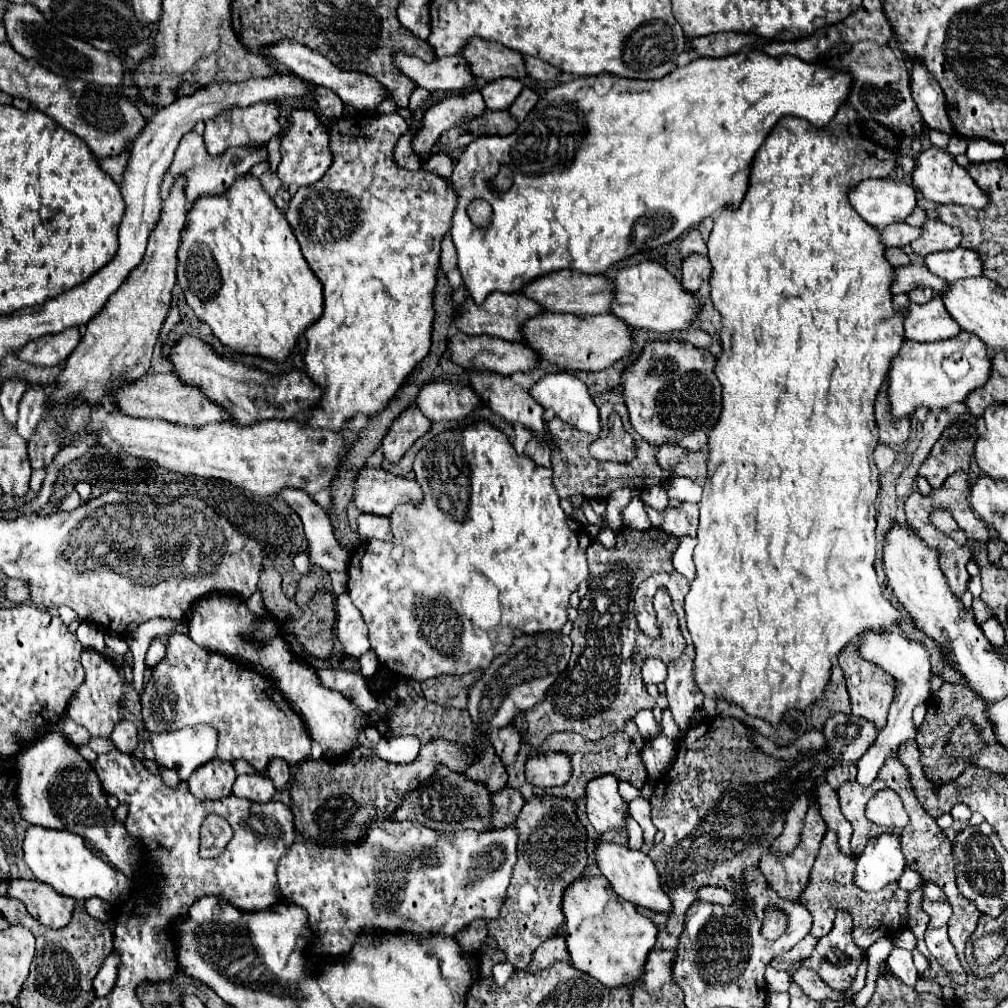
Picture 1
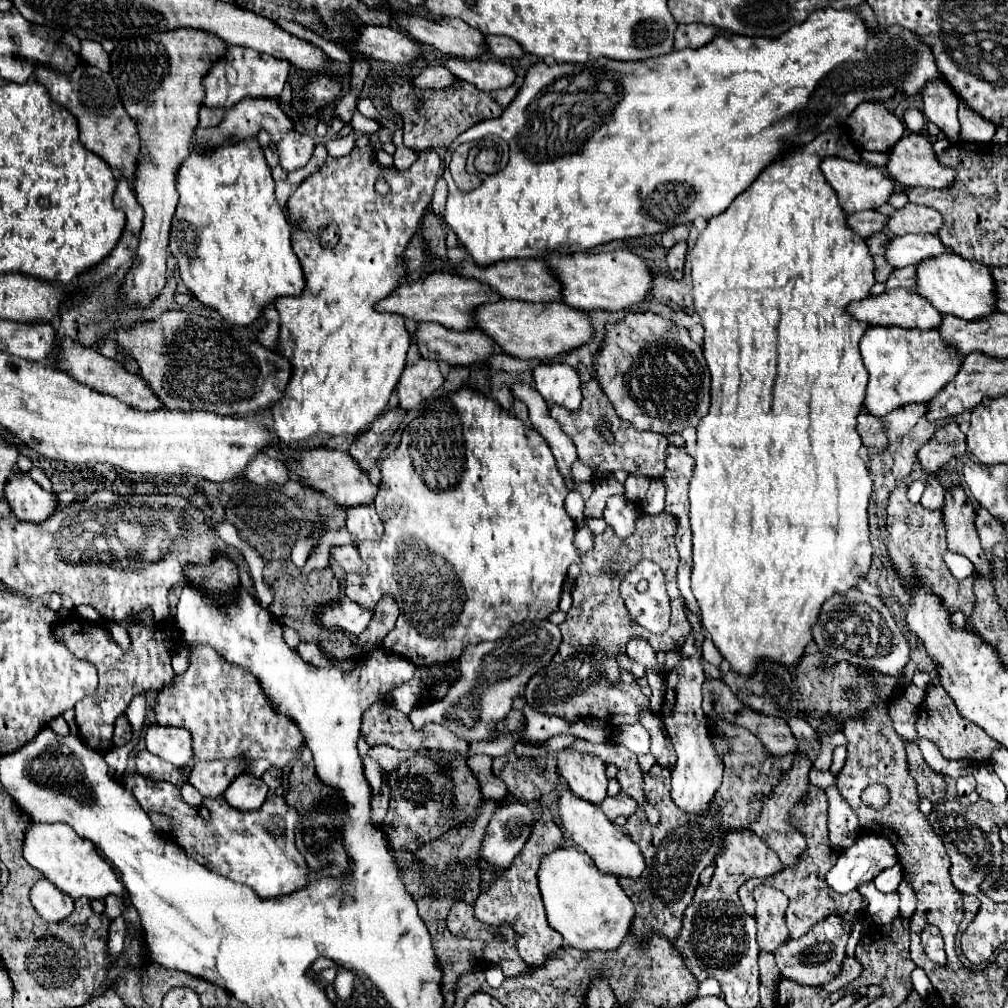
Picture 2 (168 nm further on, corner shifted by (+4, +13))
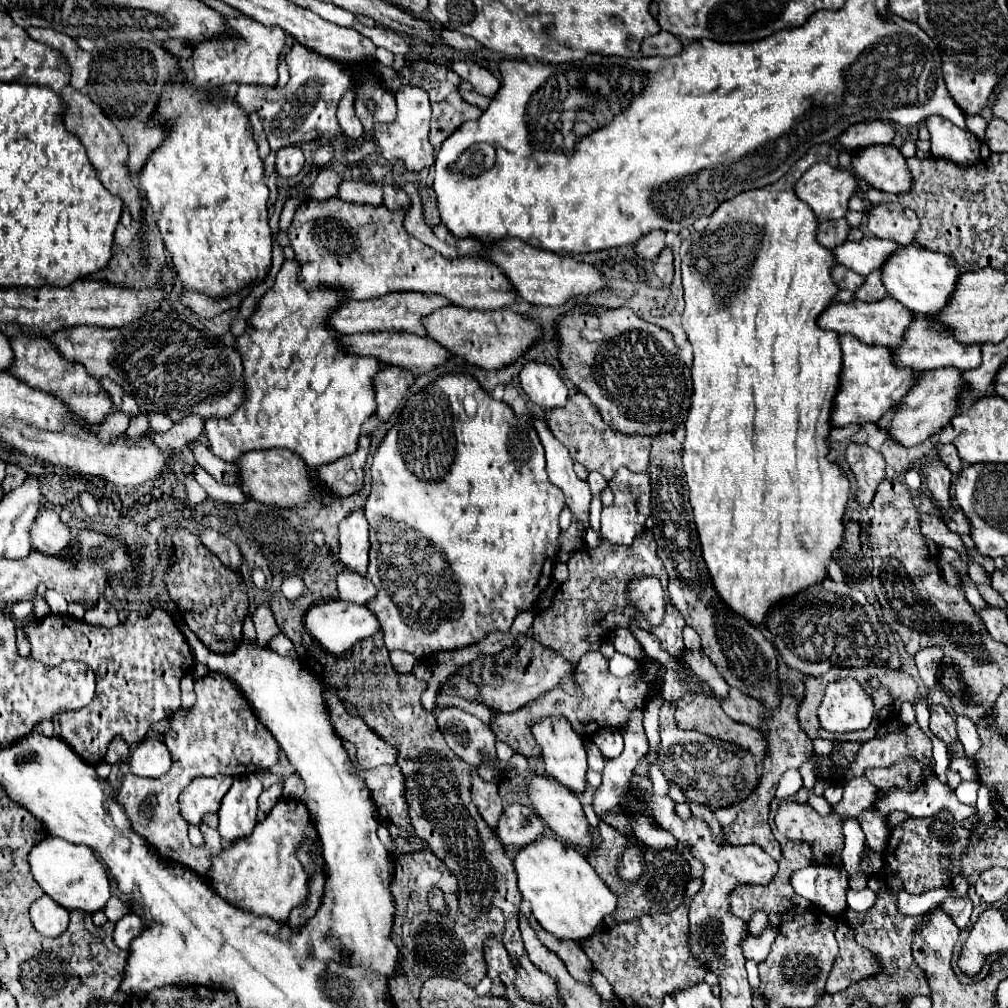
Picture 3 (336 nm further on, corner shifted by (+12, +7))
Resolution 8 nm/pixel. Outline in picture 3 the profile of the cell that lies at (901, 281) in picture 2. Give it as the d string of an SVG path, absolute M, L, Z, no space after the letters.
M873 271L865 277L865 283L855 291L855 297L859 301L881 301L885 297L885 287L881 283L881 271Z

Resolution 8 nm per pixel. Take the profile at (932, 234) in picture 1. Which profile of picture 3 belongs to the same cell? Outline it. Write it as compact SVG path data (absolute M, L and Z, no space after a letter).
M879 203L867 211L867 229L875 237L911 245L919 229L919 217L901 203Z

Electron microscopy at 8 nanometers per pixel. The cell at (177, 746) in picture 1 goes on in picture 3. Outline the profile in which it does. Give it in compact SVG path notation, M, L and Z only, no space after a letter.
M147 737L129 759L129 771L139 777L161 777L171 767L171 753L163 741Z

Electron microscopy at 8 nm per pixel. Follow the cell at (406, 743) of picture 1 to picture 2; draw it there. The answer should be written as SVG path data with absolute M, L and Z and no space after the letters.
M523 621L497 641L469 645L459 657L459 681L451 685L445 699L413 709L413 729L421 729L425 723L439 723L469 743L491 739L497 721L513 709L513 701L521 697L527 681L553 659L559 645L561 631L551 621Z

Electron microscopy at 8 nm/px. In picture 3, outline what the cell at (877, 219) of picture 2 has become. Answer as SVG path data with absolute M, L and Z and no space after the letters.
M845 219L821 221L817 227L817 243L827 249L833 249L839 243L847 241L847 231L849 231L849 223Z

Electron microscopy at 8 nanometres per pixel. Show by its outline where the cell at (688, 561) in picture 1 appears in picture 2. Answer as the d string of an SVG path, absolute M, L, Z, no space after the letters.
M679 559L679 569L677 569L677 585L679 585L679 591L687 603L687 607L699 617L699 609L697 609L697 603L695 603L695 597L691 593L691 585L689 585L689 575L691 575L691 567Z

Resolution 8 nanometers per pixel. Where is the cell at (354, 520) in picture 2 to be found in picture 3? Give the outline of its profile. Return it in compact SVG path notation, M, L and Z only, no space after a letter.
M355 511L345 517L339 525L339 561L359 575L367 573L367 551L369 551L369 525L363 511Z

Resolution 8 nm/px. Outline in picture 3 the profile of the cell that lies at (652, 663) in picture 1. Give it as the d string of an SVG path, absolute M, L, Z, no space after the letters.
M615 627L615 631L611 631L611 641L615 645L615 651L625 653L631 659L639 659L643 655L643 649L641 649L639 641L625 627Z

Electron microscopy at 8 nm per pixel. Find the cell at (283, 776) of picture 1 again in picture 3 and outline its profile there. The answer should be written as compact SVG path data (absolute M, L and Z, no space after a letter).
M273 785L271 789L265 789L263 795L259 797L259 809L263 815L267 815L275 803L281 799L281 793L283 793L283 785Z

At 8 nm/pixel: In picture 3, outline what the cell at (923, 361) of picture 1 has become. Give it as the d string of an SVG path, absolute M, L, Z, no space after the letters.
M839 335L843 367L839 373L839 391L835 393L835 407L831 407L831 425L863 425L877 421L885 411L895 407L899 399L913 387L915 371L899 369L893 365L893 355L889 347L865 345L853 335Z

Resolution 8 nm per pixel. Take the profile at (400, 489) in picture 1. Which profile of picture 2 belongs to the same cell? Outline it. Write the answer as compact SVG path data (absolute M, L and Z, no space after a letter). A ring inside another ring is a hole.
M313 449L303 453L289 453L289 459L293 459L289 467L291 475L295 475L303 483L309 483L319 493L333 497L343 507L357 507L357 505L371 503L379 493L379 483L377 485L371 483L367 471L359 469L359 461L355 461L347 451L339 453L329 449ZM295 457L299 457L297 463L295 463Z

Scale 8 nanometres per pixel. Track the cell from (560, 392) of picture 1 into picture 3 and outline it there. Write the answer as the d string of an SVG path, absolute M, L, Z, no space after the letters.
M529 361L523 365L519 379L521 379L521 389L535 405L555 409L567 403L567 387L561 381L555 367L547 363Z

